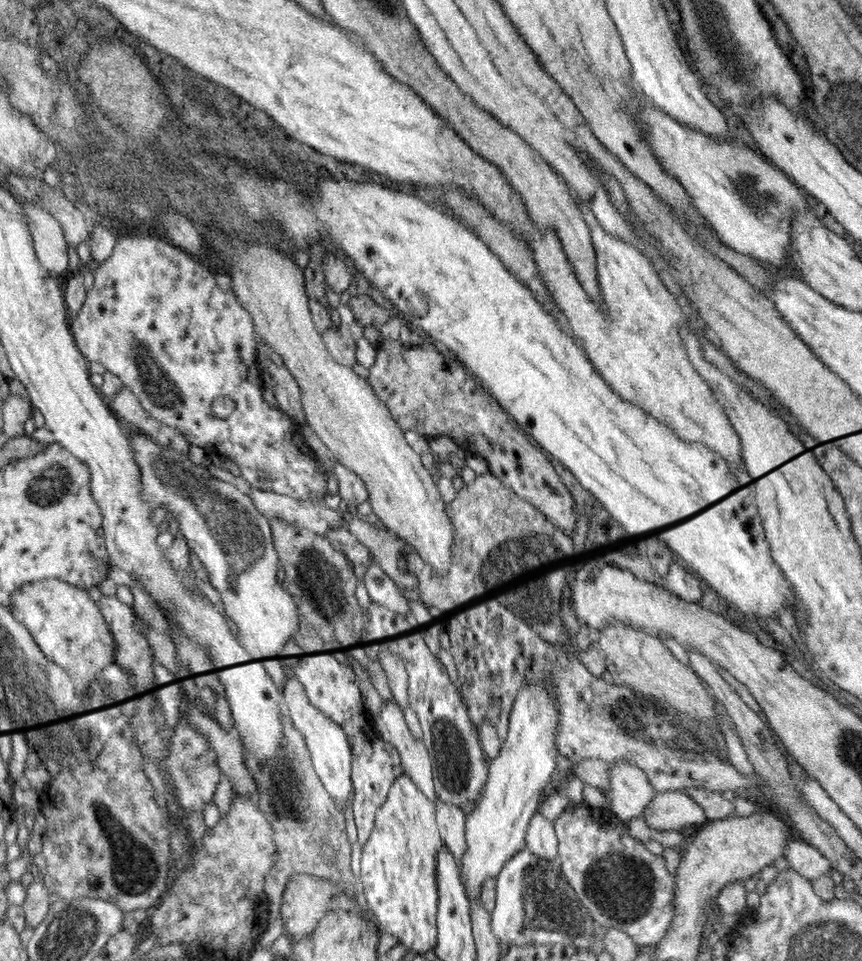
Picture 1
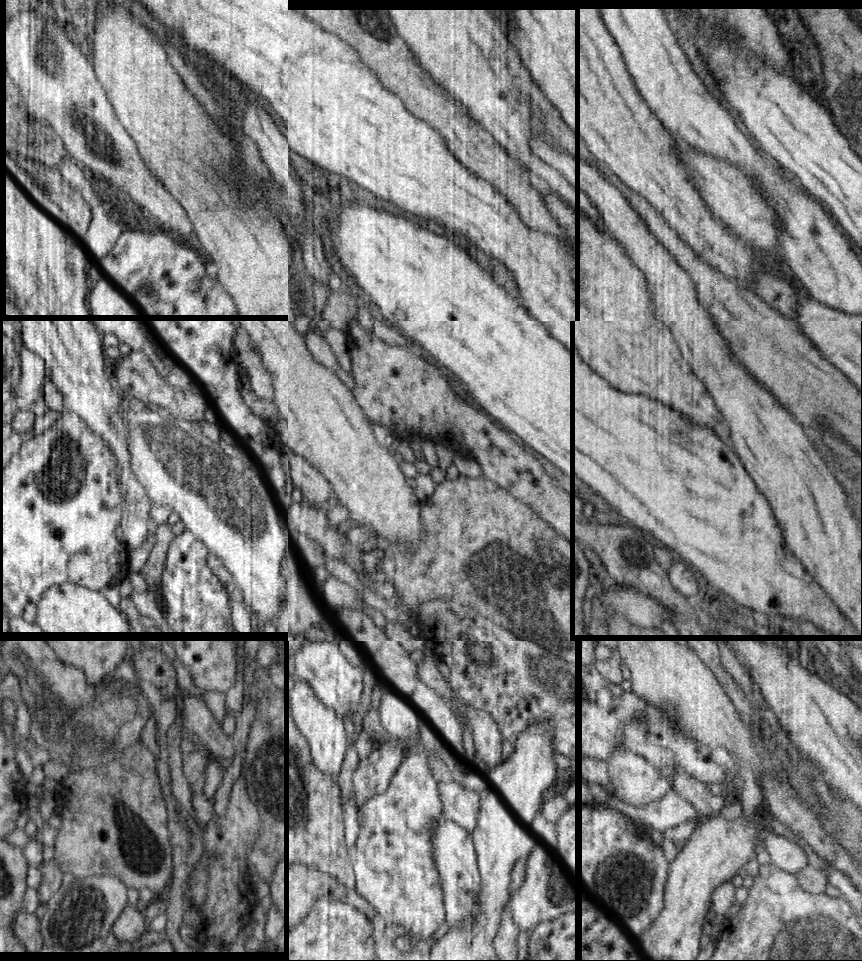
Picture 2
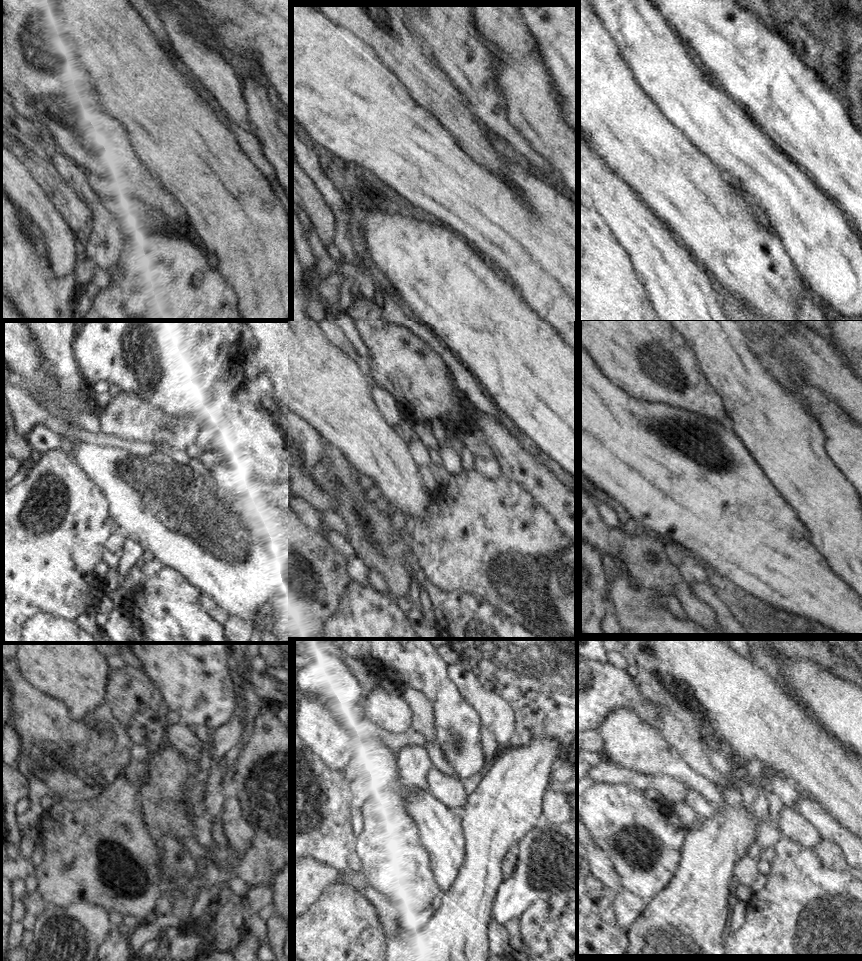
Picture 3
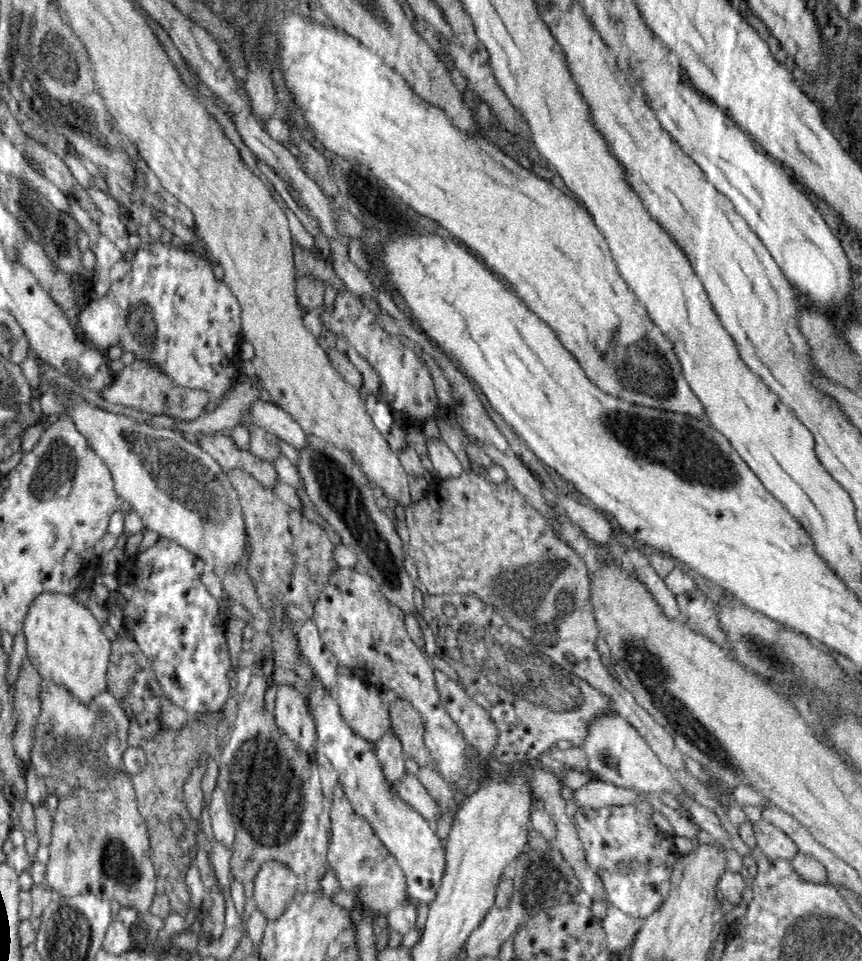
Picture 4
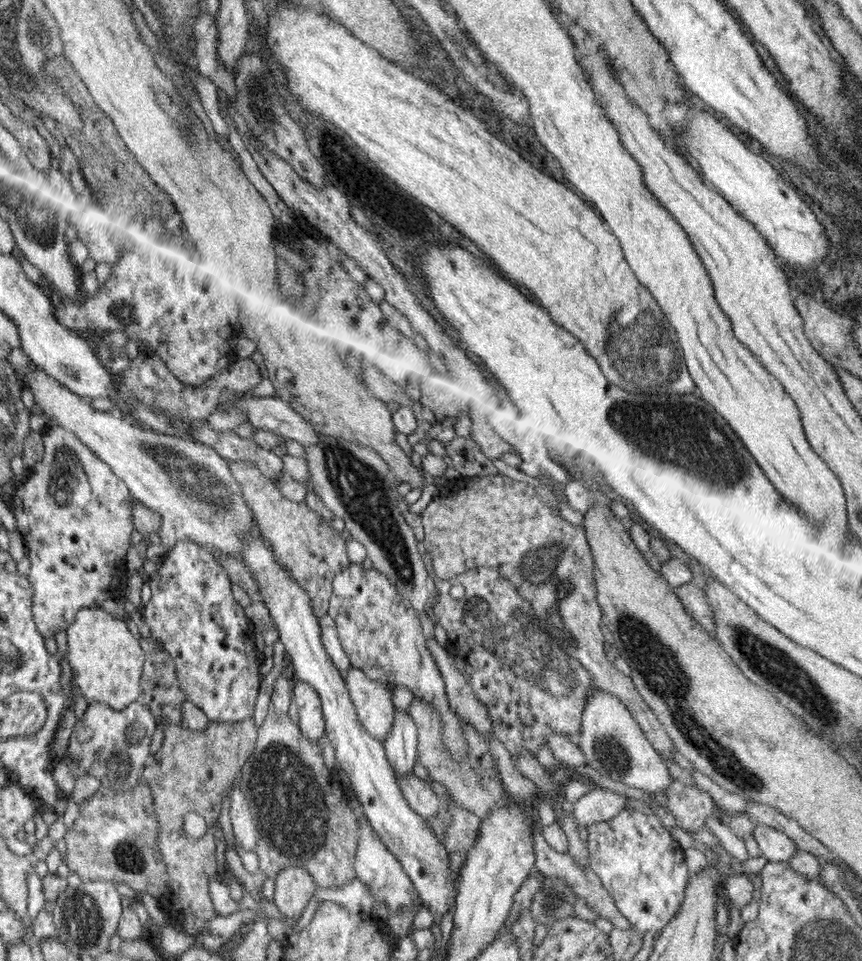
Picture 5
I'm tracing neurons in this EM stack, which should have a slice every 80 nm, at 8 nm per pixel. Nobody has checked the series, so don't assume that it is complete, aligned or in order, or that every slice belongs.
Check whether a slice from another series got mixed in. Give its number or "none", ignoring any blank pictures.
none

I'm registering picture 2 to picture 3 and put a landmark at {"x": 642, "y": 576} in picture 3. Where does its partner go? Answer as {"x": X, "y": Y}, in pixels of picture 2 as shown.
{"x": 627, "y": 575}

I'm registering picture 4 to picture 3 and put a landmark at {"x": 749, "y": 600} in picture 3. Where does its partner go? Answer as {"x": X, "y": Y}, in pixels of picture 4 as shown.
{"x": 745, "y": 612}

